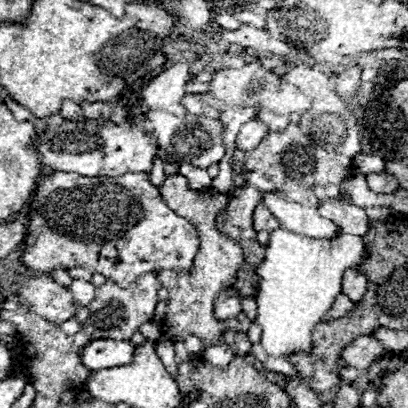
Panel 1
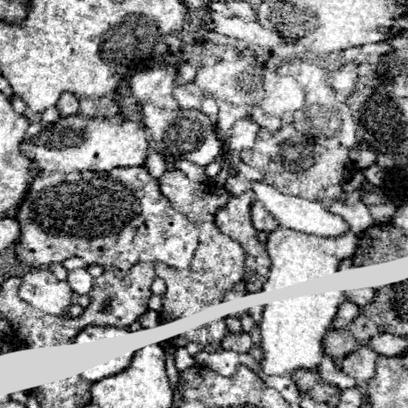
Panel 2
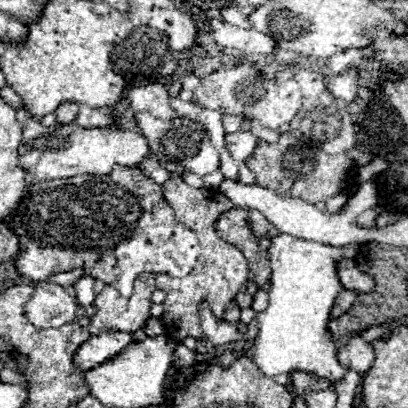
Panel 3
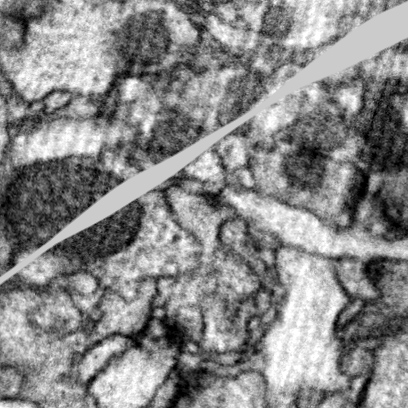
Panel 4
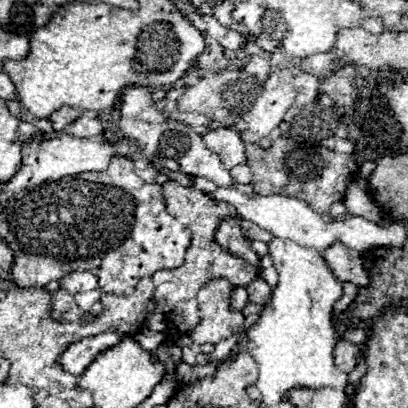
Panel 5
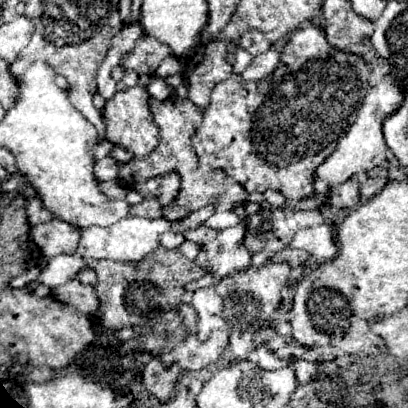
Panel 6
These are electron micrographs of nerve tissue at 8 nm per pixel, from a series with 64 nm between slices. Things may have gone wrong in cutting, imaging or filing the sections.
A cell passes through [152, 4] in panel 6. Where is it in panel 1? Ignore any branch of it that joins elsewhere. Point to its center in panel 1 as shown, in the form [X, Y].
[146, 386]

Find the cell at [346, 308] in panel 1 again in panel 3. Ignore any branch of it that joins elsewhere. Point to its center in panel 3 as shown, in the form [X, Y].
[344, 302]

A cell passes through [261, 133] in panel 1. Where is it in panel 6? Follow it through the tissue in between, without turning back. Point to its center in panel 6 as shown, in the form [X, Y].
[223, 253]

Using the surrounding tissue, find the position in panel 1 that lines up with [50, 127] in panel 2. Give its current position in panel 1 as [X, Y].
[51, 131]

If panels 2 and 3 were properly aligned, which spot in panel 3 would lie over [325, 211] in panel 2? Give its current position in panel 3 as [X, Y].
[327, 217]

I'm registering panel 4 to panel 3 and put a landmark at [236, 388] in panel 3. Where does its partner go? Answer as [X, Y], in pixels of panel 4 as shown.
[243, 400]

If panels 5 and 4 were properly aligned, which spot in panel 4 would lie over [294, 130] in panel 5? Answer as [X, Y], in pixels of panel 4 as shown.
[297, 135]

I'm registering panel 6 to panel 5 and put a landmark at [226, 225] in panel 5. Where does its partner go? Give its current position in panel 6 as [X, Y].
[174, 200]

